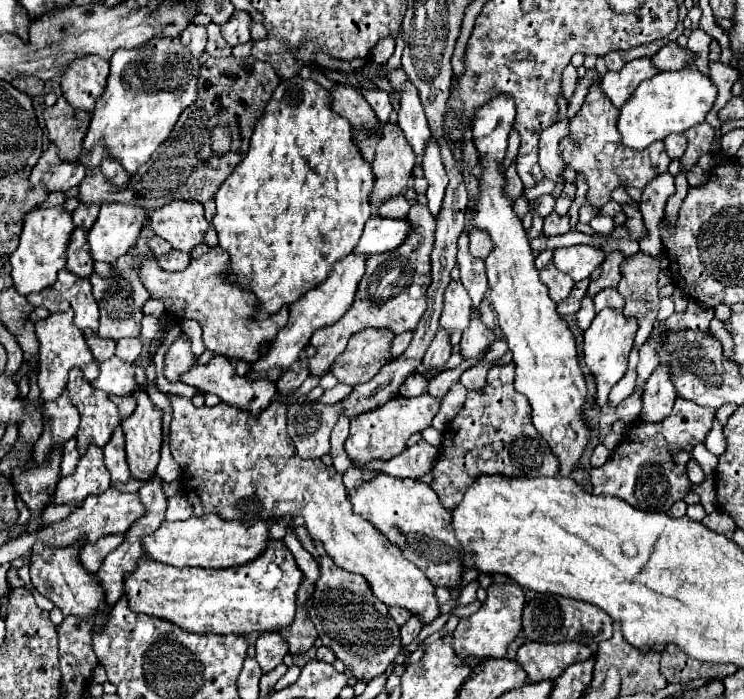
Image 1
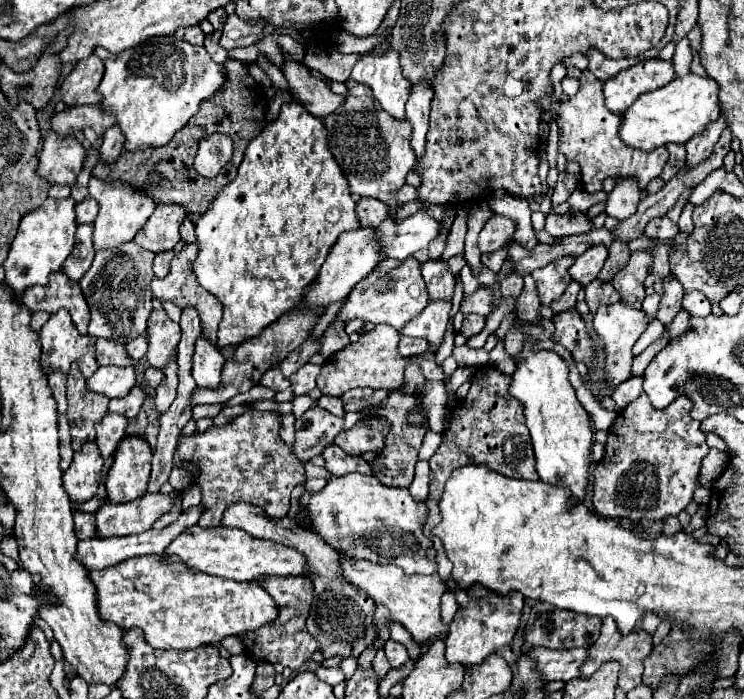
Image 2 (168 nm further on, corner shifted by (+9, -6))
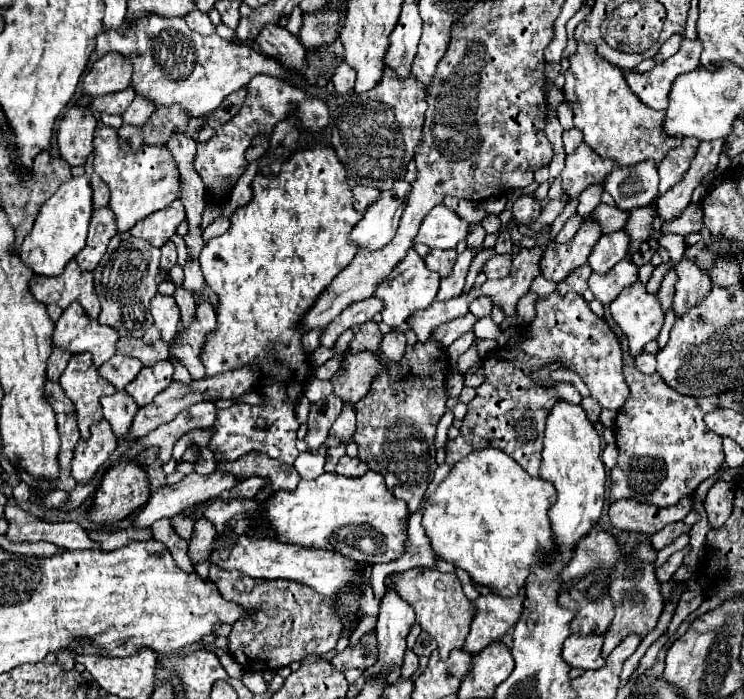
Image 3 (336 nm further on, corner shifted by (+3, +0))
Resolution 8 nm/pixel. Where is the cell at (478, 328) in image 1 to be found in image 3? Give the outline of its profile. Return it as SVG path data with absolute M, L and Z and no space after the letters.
M476 297L470 303L470 313L474 313L478 319L490 315L490 311L492 311L492 299L490 297Z

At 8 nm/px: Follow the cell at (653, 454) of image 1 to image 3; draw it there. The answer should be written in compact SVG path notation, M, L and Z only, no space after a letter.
M624 365L624 379L630 387L630 395L618 417L614 421L616 445L620 451L618 465L610 473L610 501L618 499L638 499L644 503L654 503L658 507L676 505L682 497L692 495L696 487L712 477L724 465L724 451L722 451L722 437L710 431L704 423L704 415L710 411L720 409L718 397L686 397L678 391L670 389L660 375L644 375L634 365Z

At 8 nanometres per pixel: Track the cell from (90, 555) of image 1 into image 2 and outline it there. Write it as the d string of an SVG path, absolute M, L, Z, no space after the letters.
M198 505L198 507L190 507L190 509L182 511L182 515L180 515L178 521L174 521L172 525L168 525L168 527L164 527L164 529L160 529L160 531L158 531L158 529L148 529L148 531L138 533L138 535L104 537L104 539L96 537L96 539L80 541L80 547L78 547L78 551L80 551L80 561L84 563L84 567L86 567L88 571L92 571L92 569L104 569L104 567L116 565L116 563L120 563L120 561L124 561L124 559L130 559L130 557L136 557L136 555L156 555L156 553L164 551L164 547L166 547L178 533L182 533L184 529L196 525L198 519L200 519L200 511L202 511L200 505Z

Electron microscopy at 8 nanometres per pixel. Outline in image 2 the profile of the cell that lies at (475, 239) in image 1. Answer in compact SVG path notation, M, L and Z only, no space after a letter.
M496 215L480 231L478 249L482 255L498 251L502 245L506 245L512 239L512 235L514 235L514 223L508 217Z

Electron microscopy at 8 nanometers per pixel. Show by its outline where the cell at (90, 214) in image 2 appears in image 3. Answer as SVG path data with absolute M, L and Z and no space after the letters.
M92 173L90 185L92 185L92 189L94 189L94 209L106 207L108 201L110 201L110 189L108 189L108 185L102 183L96 173Z

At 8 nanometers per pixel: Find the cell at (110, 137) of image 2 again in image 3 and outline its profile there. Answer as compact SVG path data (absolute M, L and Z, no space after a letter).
M136 95L136 99L132 101L132 105L126 109L126 113L122 115L124 123L132 123L132 125L144 125L148 121L148 117L152 115L152 111L156 109L154 101L150 101L148 97Z

